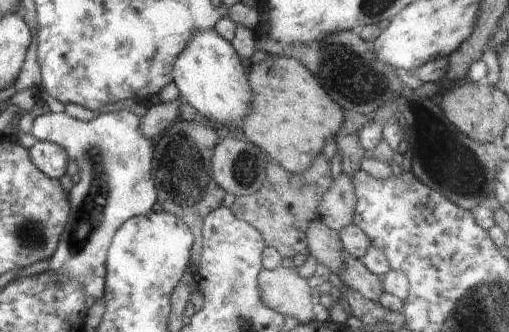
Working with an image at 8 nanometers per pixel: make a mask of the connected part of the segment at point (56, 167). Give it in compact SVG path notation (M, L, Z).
M37 141L30 149L32 162L49 178L59 179L65 173L68 156L61 146Z

